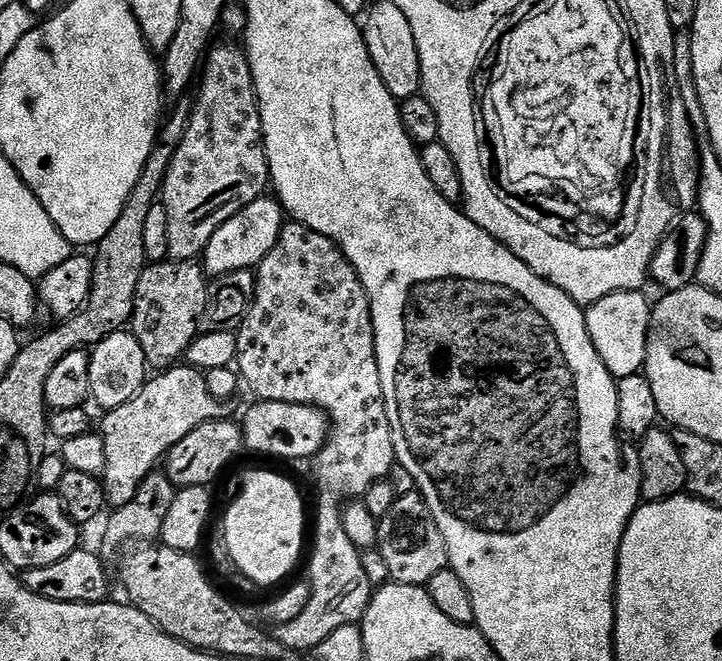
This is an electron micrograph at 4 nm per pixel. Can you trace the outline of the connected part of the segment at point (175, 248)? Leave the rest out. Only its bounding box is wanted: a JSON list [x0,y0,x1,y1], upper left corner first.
[162,43,270,260]

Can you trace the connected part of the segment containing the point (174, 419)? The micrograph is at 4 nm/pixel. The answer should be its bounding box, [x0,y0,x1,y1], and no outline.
[102,366,225,509]

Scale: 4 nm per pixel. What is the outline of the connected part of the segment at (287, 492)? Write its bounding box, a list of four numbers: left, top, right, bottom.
[222,472,306,585]

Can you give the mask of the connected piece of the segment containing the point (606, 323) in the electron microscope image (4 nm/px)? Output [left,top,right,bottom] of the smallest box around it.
[586,291,652,381]

